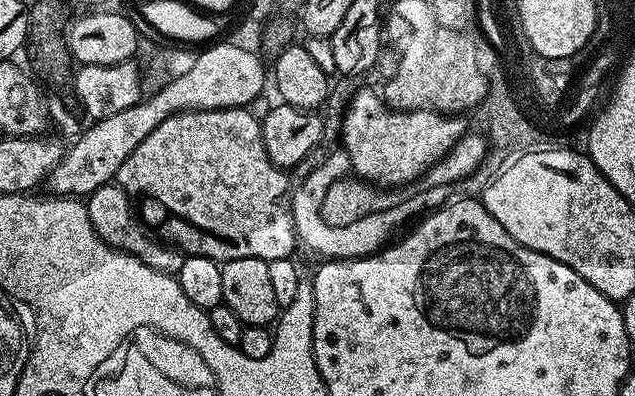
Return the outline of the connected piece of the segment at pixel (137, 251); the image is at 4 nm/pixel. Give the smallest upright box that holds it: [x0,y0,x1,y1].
[84,182,185,277]

